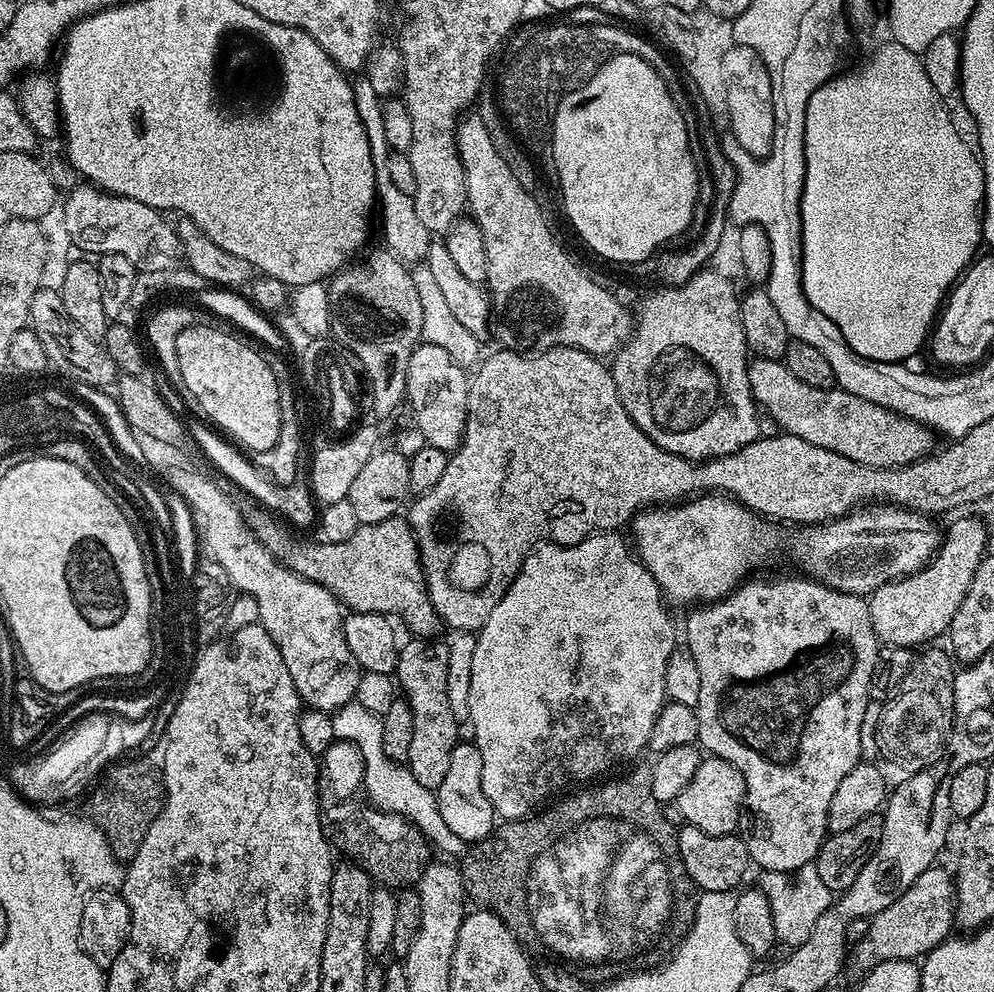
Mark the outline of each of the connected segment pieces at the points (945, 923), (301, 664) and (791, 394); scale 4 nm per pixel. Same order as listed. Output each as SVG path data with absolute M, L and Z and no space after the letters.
M941 866L928 868L886 910L867 921L868 930L860 941L855 941L856 964L860 970L872 968L887 960L914 960L933 952L937 946L953 935L956 924L956 886L954 876Z
M182 469L180 485L176 484L174 490L185 499L189 504L189 510L192 511L199 555L205 561L219 564L229 576L231 587L237 593L253 595L257 599L260 611L259 624L279 646L282 662L286 662L286 670L290 670L290 678L294 678L294 686L301 701L308 708L316 708L329 714L334 714L339 708L353 703L360 685L362 670L357 666L354 654L350 654L350 646L346 646L342 605L336 595L323 584L310 582L279 563L272 551L256 537L255 530L246 516L240 513L239 506L206 473Z
M759 358L753 359L748 365L748 377L750 378L750 386L752 387L752 399L756 401L761 409L768 411L768 416L777 424L781 433L789 436L797 436L802 438L802 442L810 442L814 446L822 446L826 450L834 450L834 454L842 454L842 458L850 458L854 462L862 462L862 466L870 466L871 468L894 468L901 464L913 464L916 460L923 460L925 456L933 451L932 439L934 433L931 428L924 424L914 422L905 416L899 416L897 412L891 412L889 408L878 406L874 402L866 402L866 398L858 398L858 394L850 394L843 392L842 389L832 387L828 389L819 389L817 387L808 386L805 382L799 381L787 368L784 362L780 360L761 360Z

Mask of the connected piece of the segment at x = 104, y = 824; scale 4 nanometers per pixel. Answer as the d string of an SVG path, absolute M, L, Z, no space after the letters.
M124 762L113 763L103 773L104 781L91 789L93 792L90 816L104 832L116 859L130 862L134 854L138 854L138 846L142 838L146 838L146 830L150 830L154 818L158 818L160 807L164 805L164 790L161 777L157 773L155 776L144 768L122 763Z

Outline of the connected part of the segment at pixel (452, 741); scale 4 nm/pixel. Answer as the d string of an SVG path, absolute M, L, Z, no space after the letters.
M412 638L409 641L408 645L400 648L394 673L399 691L414 714L414 746L406 766L421 786L435 790L446 779L450 754L454 754L458 743L456 735L462 732L461 725L454 718L454 710L450 710L450 697L446 695L446 666L450 662L450 650L440 638Z

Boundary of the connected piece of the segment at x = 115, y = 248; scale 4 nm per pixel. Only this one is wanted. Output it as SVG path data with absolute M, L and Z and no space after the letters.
M87 182L81 185L62 200L64 228L69 238L84 251L81 253L96 252L100 256L122 254L122 258L129 260L141 273L161 272L181 263L180 236L173 221L168 221L161 209L134 202L134 198L116 196Z

